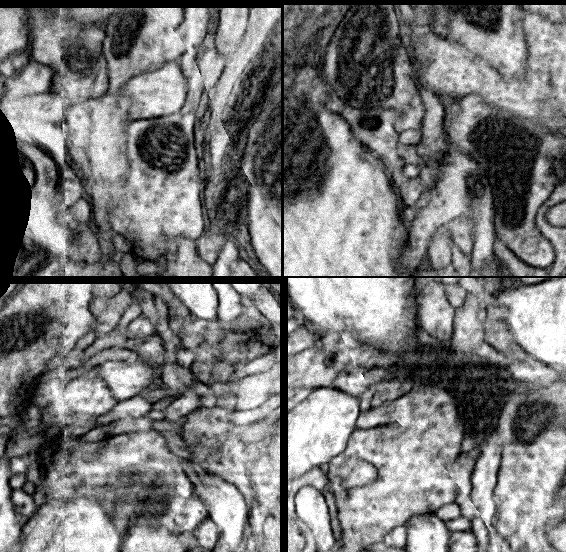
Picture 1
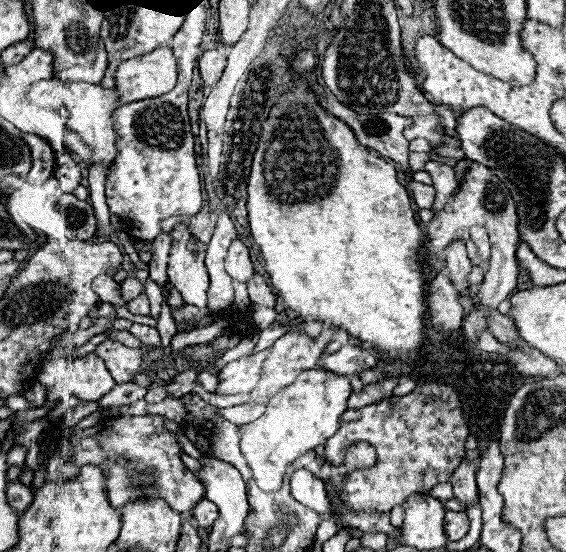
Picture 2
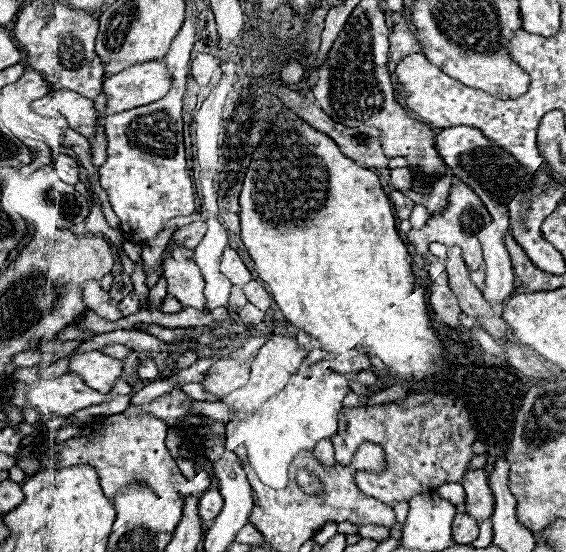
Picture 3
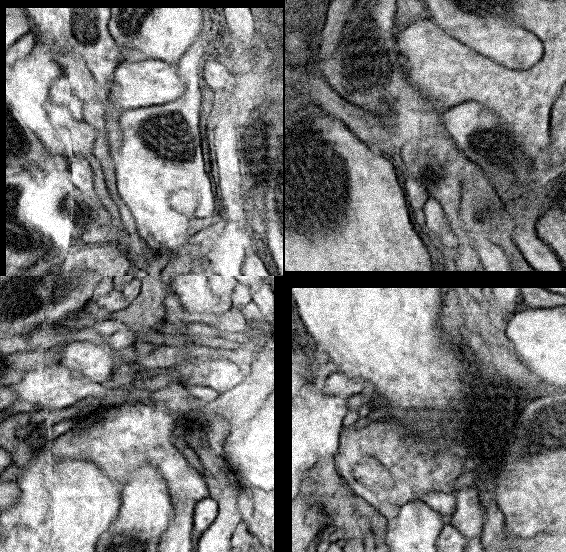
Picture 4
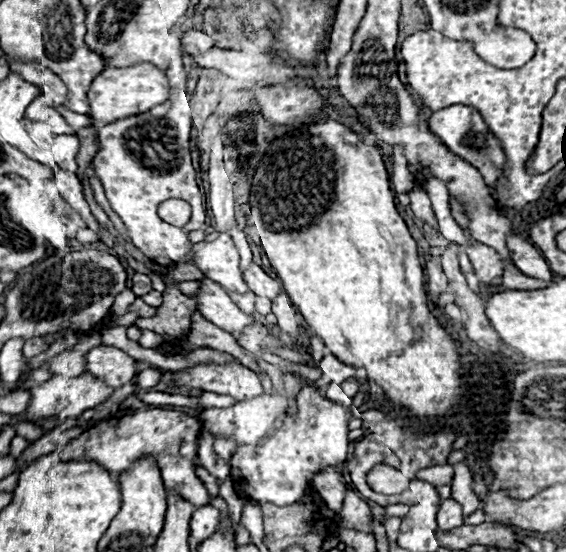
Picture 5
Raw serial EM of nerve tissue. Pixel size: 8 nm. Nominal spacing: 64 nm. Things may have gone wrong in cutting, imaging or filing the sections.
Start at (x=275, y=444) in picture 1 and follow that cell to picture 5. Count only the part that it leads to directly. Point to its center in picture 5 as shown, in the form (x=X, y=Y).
(x=276, y=473)

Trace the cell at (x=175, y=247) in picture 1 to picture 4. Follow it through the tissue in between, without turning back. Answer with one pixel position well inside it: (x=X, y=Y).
(x=189, y=280)

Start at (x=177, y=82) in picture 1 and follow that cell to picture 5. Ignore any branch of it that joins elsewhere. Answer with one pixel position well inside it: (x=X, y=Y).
(x=121, y=92)

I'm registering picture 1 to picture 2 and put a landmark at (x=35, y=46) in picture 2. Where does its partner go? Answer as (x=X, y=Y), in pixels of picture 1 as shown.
(x=33, y=60)

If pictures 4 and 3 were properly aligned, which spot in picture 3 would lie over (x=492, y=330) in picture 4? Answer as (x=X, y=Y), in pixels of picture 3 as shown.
(x=488, y=313)

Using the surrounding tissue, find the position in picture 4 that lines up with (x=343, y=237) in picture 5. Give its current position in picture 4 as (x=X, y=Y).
(x=359, y=255)

